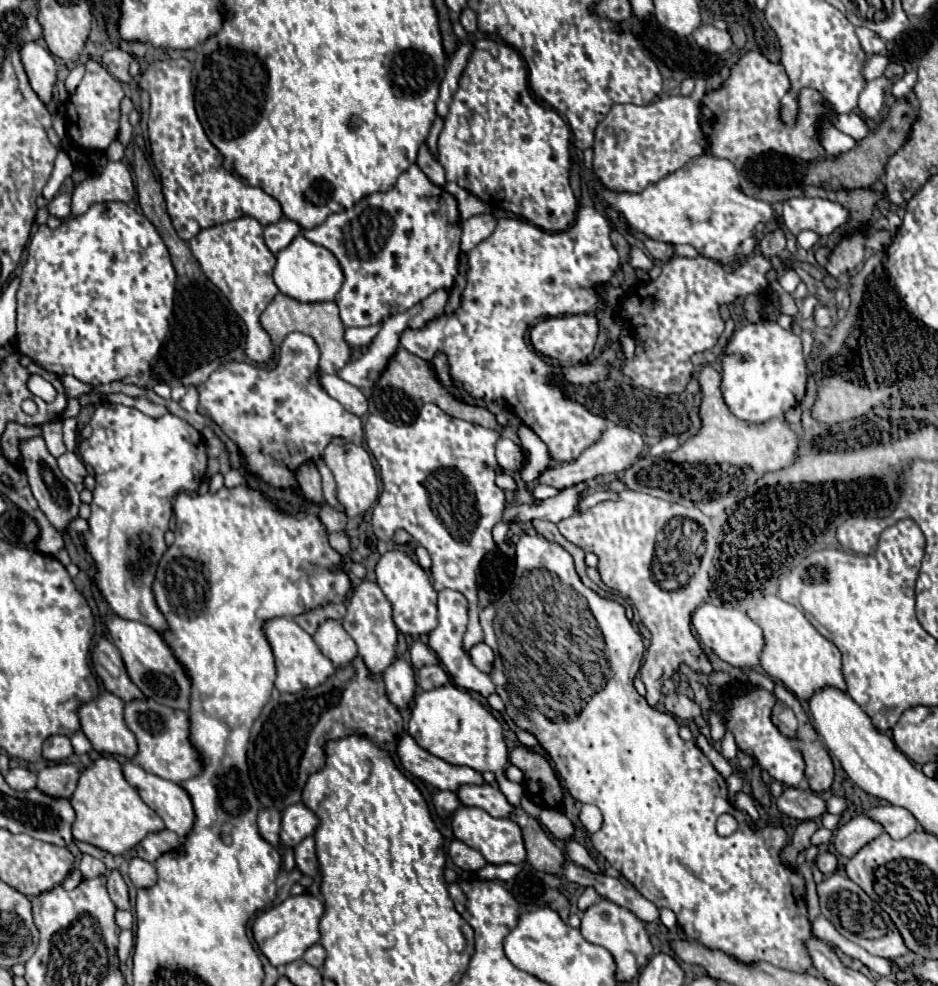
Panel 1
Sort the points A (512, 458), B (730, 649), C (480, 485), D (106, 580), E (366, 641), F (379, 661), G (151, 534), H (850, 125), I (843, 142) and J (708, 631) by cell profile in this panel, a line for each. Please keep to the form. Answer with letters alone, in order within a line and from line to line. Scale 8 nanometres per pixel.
A
B J
C
D G
E F
H
I

